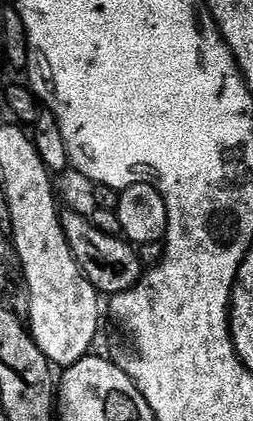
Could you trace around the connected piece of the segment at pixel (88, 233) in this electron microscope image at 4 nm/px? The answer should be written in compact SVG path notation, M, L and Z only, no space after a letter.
M73 209L61 213L61 226L67 239L67 247L71 247L71 255L75 255L79 271L96 287L98 294L126 293L141 282L143 264L141 265L141 257L137 254L140 252L124 237L105 233L99 227L95 227L86 214L84 217Z

